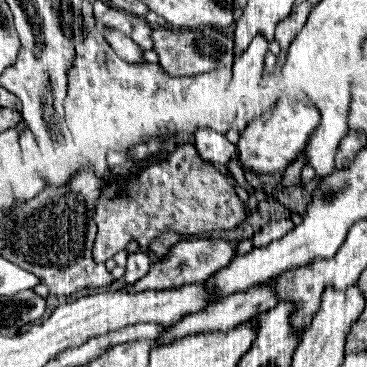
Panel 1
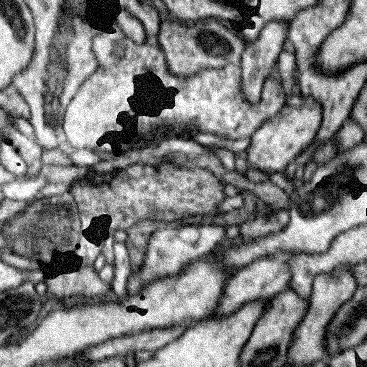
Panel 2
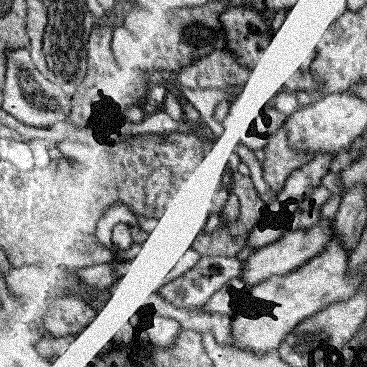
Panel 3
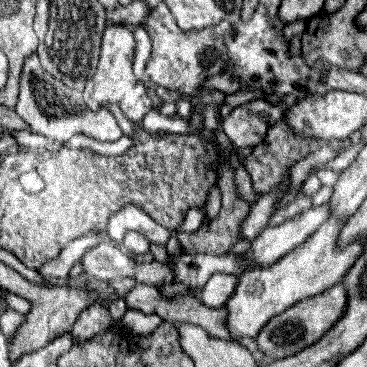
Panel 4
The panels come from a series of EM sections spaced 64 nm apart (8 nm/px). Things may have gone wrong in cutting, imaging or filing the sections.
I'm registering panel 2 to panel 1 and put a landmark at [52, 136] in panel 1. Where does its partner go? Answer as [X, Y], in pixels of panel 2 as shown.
[52, 139]

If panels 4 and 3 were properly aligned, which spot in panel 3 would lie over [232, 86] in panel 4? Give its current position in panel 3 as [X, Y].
[224, 75]

